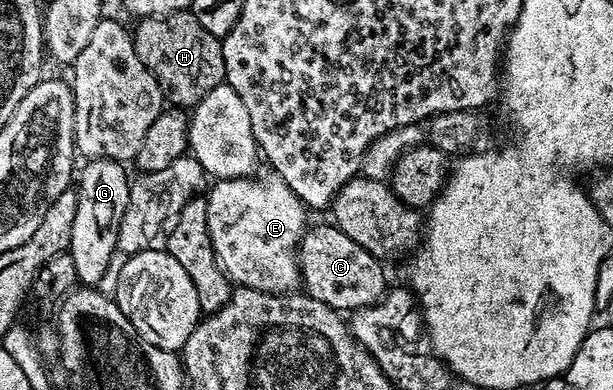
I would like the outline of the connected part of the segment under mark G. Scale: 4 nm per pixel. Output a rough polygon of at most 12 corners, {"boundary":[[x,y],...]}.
{"boundary":[[87,161],[68,255],[96,286],[118,250],[131,179],[121,161]]}

